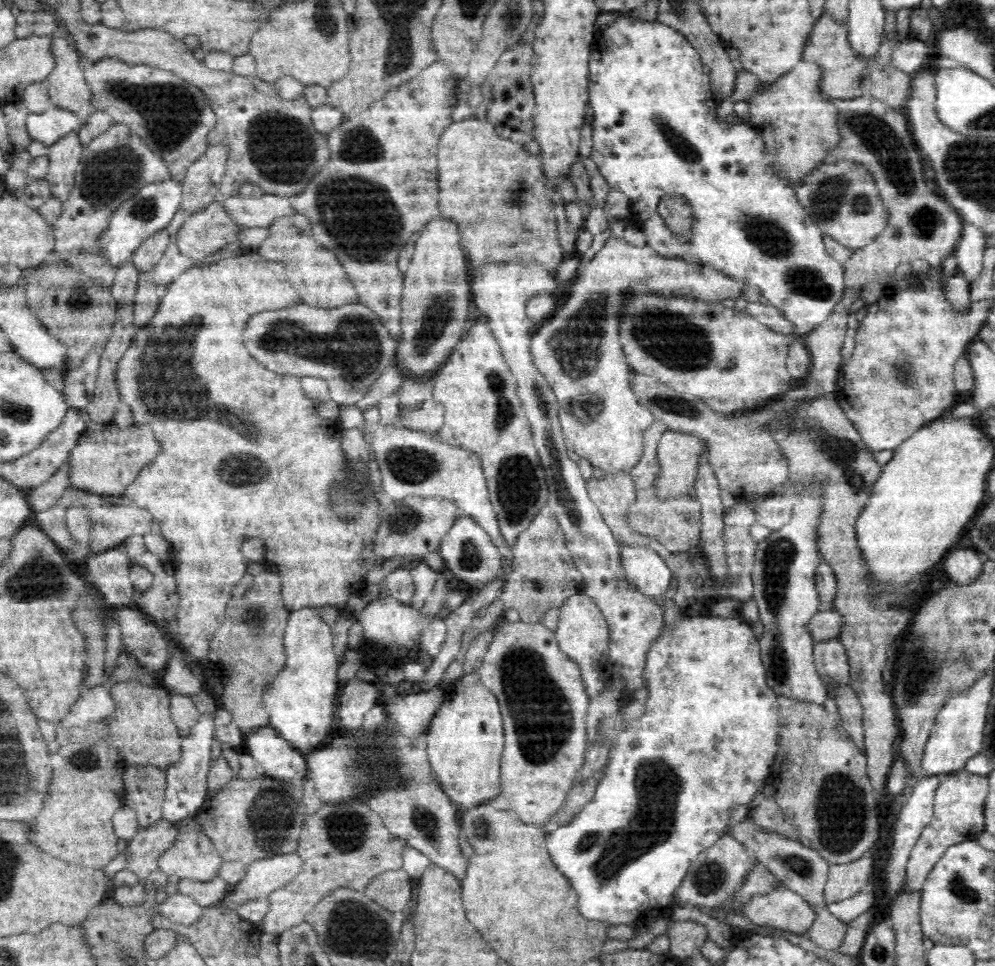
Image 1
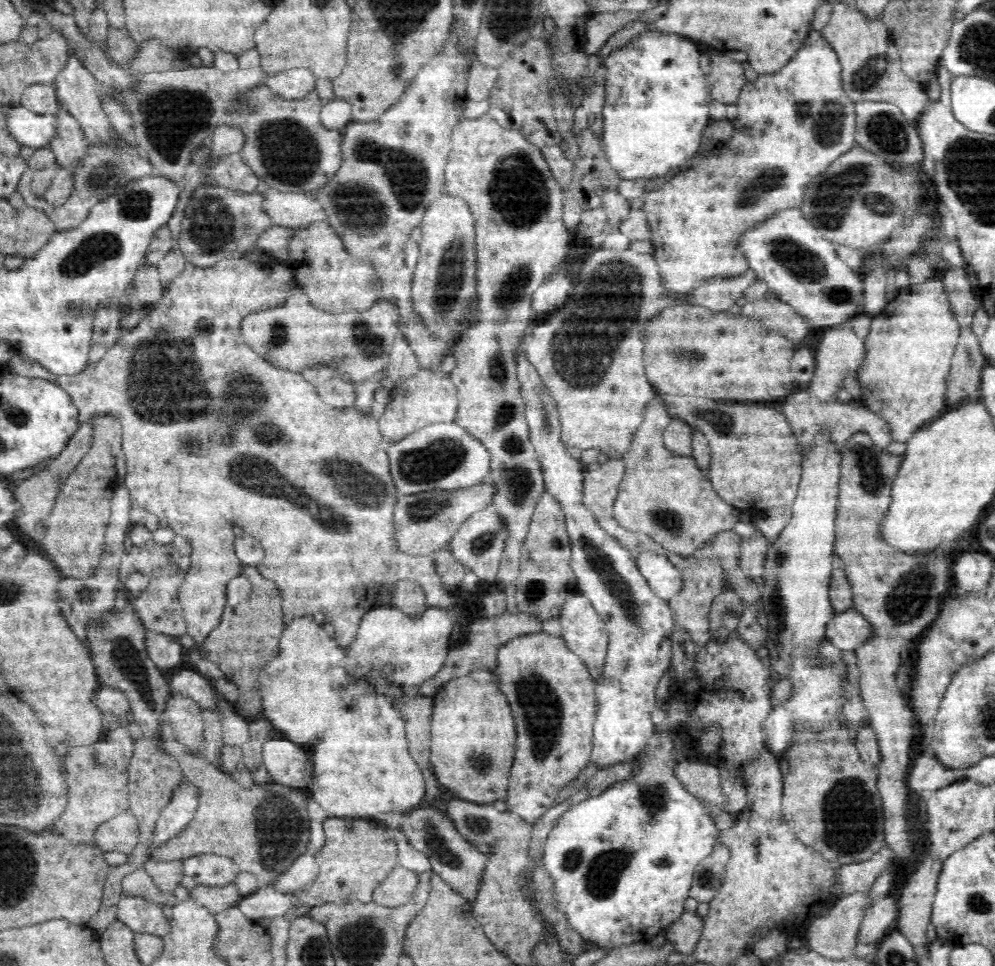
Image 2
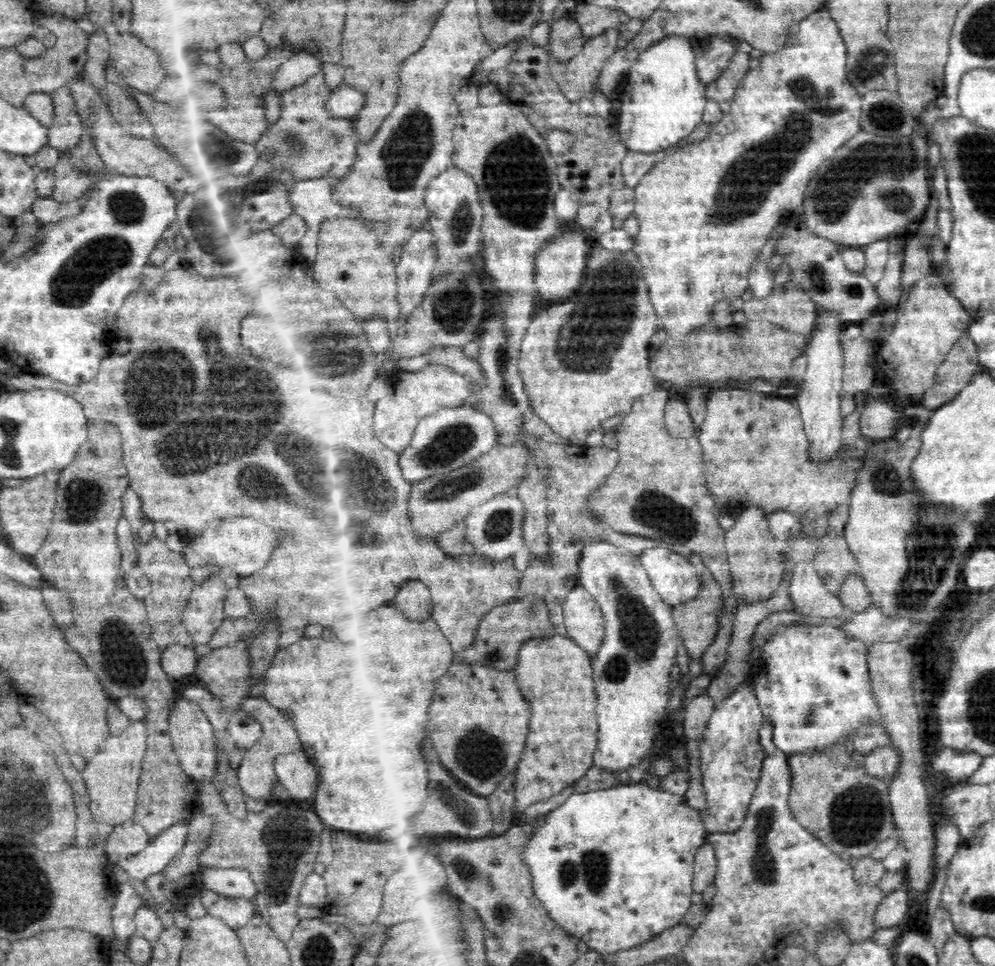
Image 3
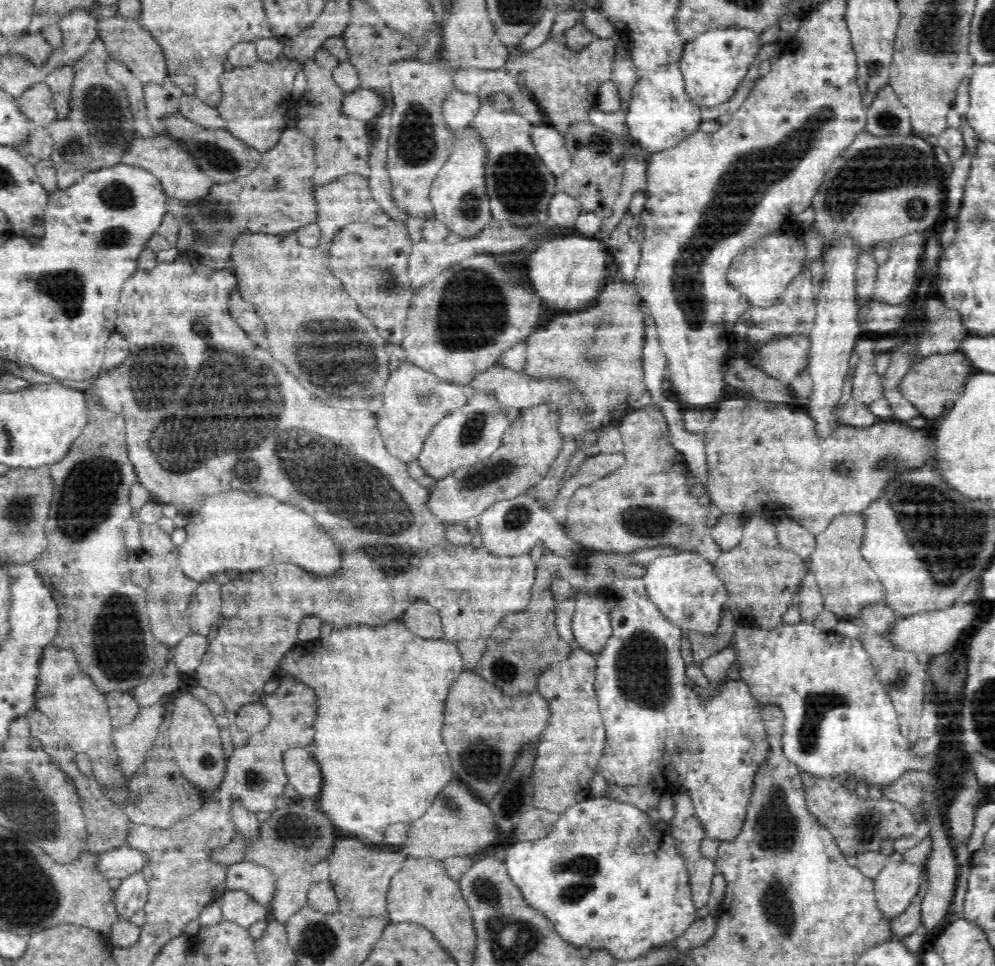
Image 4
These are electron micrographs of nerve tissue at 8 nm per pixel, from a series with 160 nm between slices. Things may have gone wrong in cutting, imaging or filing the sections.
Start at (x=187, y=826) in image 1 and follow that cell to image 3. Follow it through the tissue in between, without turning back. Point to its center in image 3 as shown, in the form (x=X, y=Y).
(x=227, y=882)

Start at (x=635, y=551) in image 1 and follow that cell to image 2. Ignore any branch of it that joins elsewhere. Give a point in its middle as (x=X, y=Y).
(x=663, y=575)

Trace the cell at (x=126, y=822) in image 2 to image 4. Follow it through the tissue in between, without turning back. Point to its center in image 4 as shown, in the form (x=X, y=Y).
(x=184, y=880)

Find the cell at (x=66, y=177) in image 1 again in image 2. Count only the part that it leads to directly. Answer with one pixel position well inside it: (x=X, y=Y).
(x=69, y=144)

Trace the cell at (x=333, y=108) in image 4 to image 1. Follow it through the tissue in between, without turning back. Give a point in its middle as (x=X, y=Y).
(x=273, y=142)

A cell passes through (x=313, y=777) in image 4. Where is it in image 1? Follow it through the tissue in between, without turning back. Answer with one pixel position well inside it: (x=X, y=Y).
(x=280, y=760)

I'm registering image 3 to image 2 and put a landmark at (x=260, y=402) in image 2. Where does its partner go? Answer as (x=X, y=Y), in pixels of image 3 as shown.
(x=262, y=409)

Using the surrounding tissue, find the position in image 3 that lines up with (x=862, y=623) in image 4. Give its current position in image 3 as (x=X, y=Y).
(x=860, y=616)

